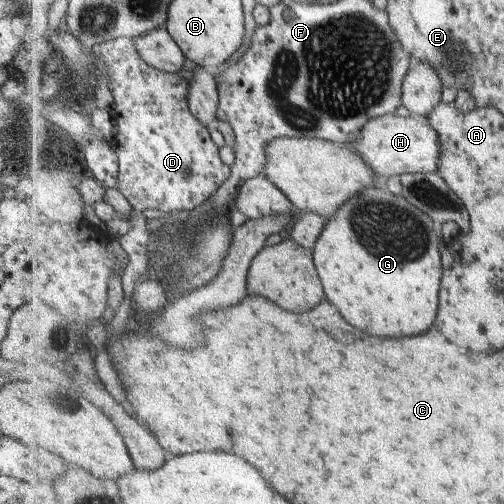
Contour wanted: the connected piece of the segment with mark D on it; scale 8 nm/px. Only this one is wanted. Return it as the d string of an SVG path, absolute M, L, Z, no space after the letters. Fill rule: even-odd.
M120 37L100 43L93 52L107 65L109 88L114 99L110 111L117 128L113 143L114 152L119 160L118 190L137 211L156 220L164 220L171 212L193 210L201 206L212 194L223 190L230 180L232 168L222 160L220 148L213 142L209 129L192 114L190 108L190 82L177 74L158 70L141 57L136 40Z

